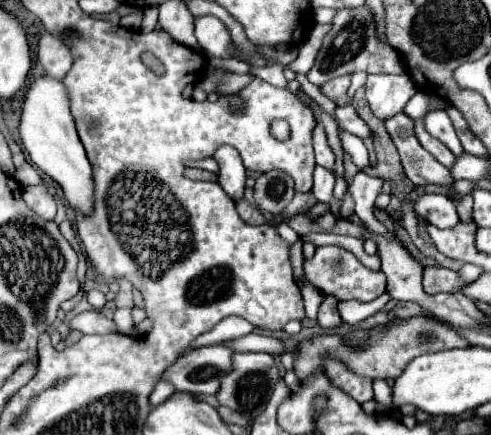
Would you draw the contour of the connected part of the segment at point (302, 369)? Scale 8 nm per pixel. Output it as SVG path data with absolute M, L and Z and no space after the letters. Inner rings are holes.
M432 317L394 319L390 323L386 323L382 329L356 329L356 331L346 333L344 337L322 333L322 335L302 341L296 347L296 353L298 353L298 357L294 359L296 377L302 381L312 371L322 369L322 363L320 363L322 353L328 353L328 355L344 361L358 375L364 375L370 379L376 379L376 377L396 379L404 371L404 367L418 355L438 353L438 351L446 351L446 349L454 349L454 347L470 347L470 343L464 337L458 337L458 333L454 333L454 329L446 329L444 323L440 323L438 319L432 319ZM390 323L396 323L396 325L392 327L392 331L384 333L384 329Z

